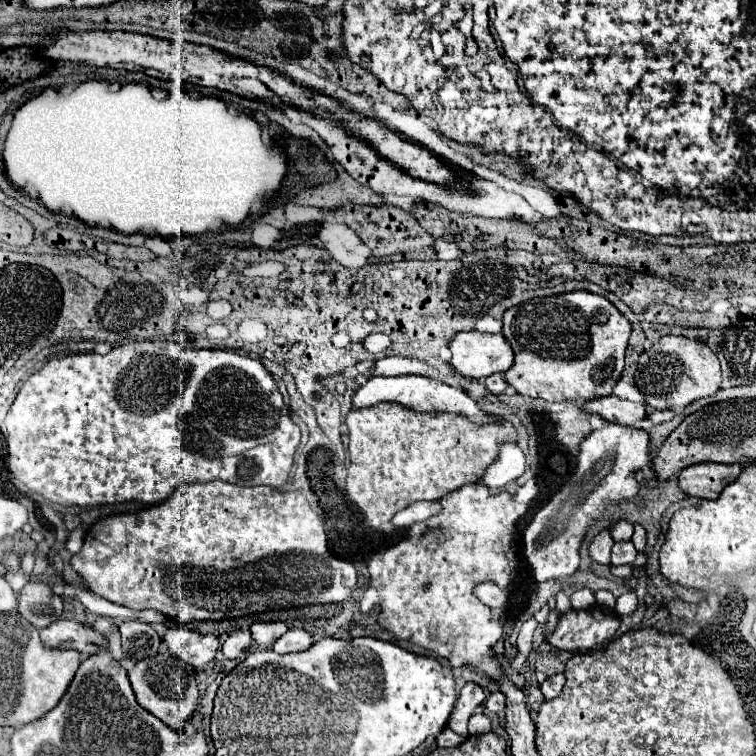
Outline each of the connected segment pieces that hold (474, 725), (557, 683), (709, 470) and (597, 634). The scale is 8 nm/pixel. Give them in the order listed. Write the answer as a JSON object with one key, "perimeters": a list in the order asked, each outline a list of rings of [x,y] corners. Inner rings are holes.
{"perimeters":[[[[473,714],[469,718],[469,734],[485,734],[491,732],[491,720],[487,718],[487,714]]],[[[563,674],[549,676],[549,678],[541,684],[541,692],[543,692],[543,696],[545,696],[547,700],[551,700],[551,698],[559,696],[559,692],[561,692],[563,684],[565,684],[565,676],[563,676]]],[[[703,462],[703,464],[689,466],[687,470],[681,470],[677,480],[679,480],[679,488],[687,496],[715,500],[721,494],[721,490],[727,484],[731,484],[739,474],[741,474],[739,464]]],[[[597,606],[589,610],[571,610],[561,616],[555,632],[549,636],[549,644],[569,652],[589,652],[609,642],[619,628],[615,614],[607,614]]]]}

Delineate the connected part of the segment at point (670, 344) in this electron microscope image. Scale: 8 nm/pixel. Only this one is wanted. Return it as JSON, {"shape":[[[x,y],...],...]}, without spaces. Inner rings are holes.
{"shape":[[[663,336],[647,352],[639,356],[635,386],[645,396],[645,402],[657,410],[681,410],[687,404],[713,396],[721,384],[719,358],[699,340],[685,336]]]}

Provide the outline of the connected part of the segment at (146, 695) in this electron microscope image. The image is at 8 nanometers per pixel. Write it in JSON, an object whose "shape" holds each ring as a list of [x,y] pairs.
{"shape":[[[169,652],[167,654],[155,654],[147,660],[137,662],[137,666],[129,670],[129,680],[131,680],[137,702],[147,712],[157,716],[161,722],[165,722],[173,730],[183,732],[187,720],[197,710],[197,702],[199,702],[195,672],[187,662],[183,662],[179,658],[175,660],[175,656],[171,656]]]}

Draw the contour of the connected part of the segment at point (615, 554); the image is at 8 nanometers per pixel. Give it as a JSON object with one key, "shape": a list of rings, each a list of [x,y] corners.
{"shape":[[[632,541],[616,542],[611,550],[611,564],[632,564],[638,554]]]}

